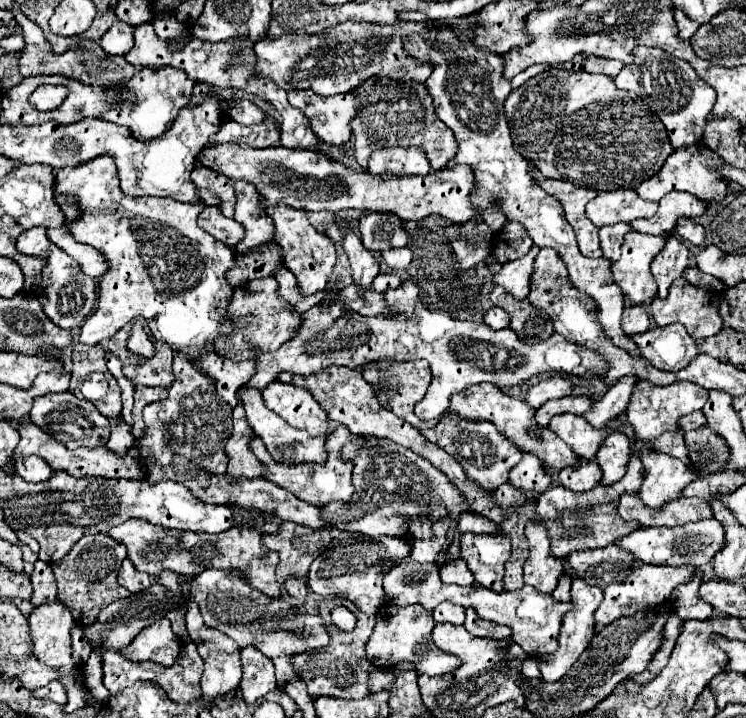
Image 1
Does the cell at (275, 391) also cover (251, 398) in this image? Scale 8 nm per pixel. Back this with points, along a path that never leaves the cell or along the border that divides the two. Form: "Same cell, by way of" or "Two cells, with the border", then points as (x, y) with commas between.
Two cells, with the border (262, 390), (264, 402), (271, 411), (275, 411), (277, 415), (280, 415), (295, 429), (308, 431), (309, 435)

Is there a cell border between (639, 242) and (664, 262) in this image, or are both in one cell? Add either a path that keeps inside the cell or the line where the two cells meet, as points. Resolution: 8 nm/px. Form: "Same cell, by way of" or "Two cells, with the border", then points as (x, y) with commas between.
Two cells, with the border (657, 296), (658, 287), (651, 273), (650, 266), (655, 255), (662, 251), (663, 245), (666, 243), (666, 236)

